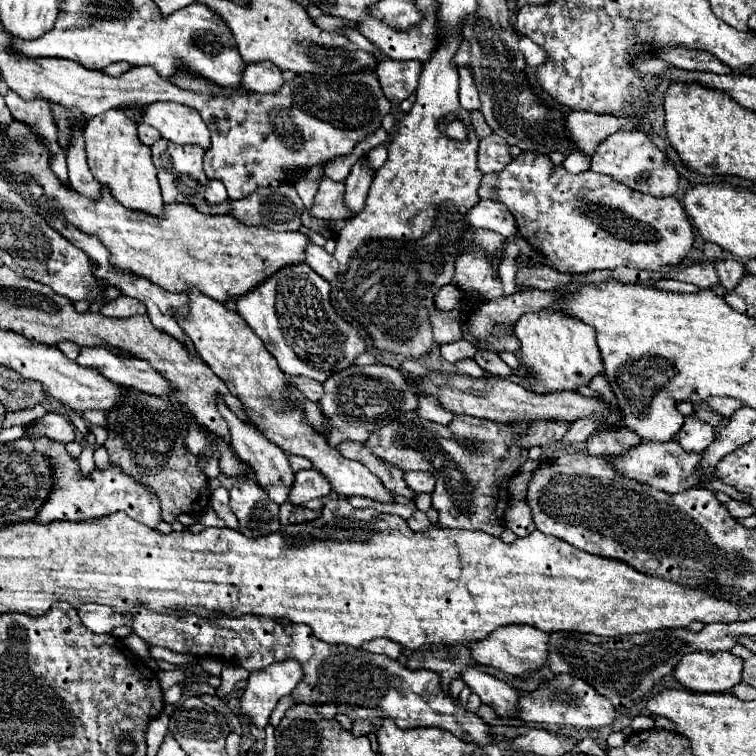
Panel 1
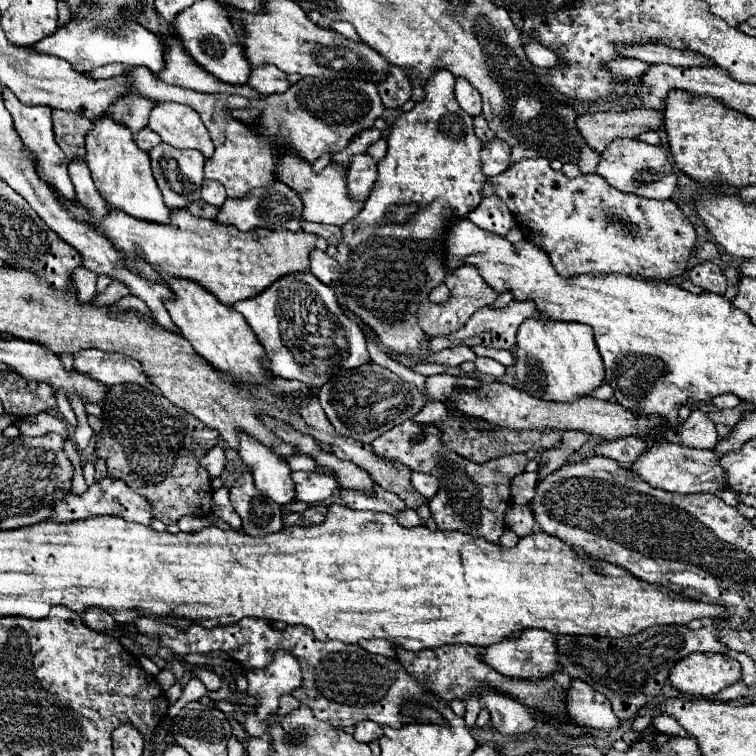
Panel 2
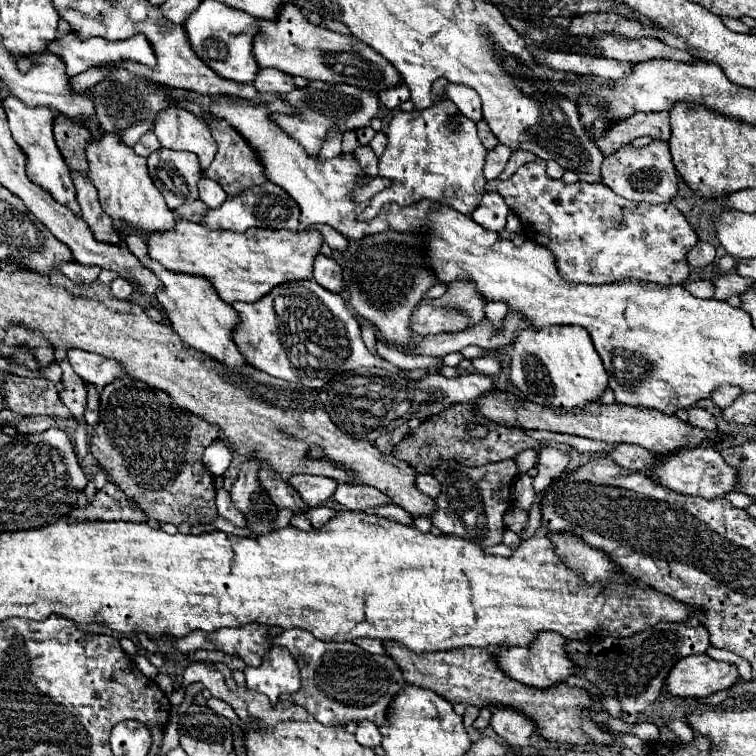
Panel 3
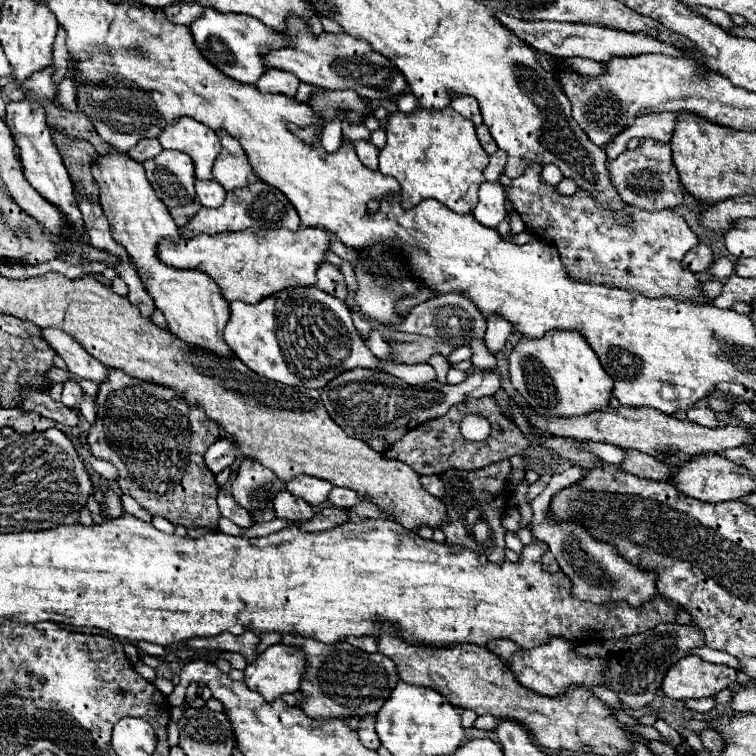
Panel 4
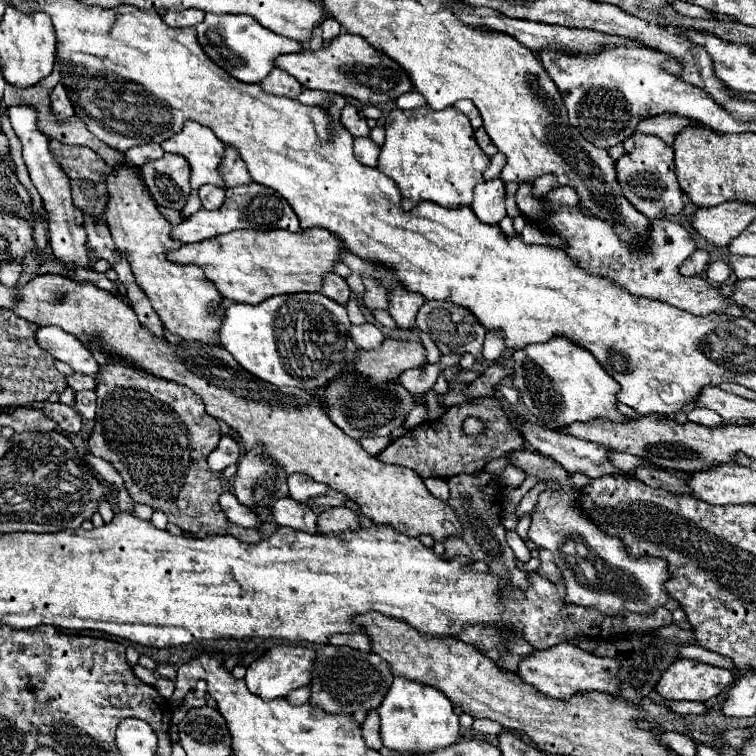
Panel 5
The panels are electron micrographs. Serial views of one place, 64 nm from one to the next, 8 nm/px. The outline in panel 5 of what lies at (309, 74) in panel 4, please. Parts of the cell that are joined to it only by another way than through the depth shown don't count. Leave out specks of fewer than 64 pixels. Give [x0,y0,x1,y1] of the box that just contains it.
[276,34,412,104]

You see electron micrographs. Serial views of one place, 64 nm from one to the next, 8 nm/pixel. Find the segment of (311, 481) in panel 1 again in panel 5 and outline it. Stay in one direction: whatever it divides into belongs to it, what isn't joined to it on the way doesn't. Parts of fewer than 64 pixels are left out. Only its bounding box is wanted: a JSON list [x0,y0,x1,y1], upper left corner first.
[288,474,328,502]

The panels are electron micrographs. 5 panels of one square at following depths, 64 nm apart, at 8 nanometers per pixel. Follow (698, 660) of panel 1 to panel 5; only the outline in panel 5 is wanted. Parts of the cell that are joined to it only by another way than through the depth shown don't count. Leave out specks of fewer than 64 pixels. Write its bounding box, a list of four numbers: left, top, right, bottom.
[656,658,736,702]

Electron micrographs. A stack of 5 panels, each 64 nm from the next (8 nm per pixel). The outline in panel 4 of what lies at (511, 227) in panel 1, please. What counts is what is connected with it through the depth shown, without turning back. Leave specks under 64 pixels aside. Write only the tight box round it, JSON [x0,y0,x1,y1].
[472,182,508,228]

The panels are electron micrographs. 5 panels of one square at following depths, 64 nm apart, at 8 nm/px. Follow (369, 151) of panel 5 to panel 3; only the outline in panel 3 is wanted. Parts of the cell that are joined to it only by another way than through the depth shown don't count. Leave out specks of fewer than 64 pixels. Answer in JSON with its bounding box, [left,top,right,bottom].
[354,146,378,180]

